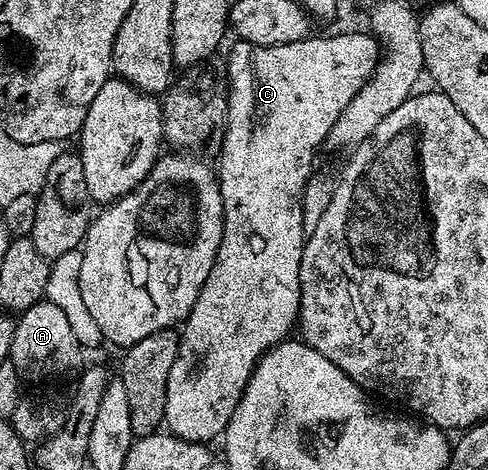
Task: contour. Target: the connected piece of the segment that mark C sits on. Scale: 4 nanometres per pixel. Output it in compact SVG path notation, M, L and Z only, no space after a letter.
M371 32L364 33L336 33L333 37L315 37L309 35L303 41L294 43L282 43L281 45L255 45L249 41L237 40L236 46L228 53L226 60L226 72L228 75L228 121L224 124L224 139L218 146L220 153L220 165L218 164L218 176L220 179L220 194L224 200L224 230L218 247L218 255L214 267L210 267L210 275L206 275L206 283L202 283L202 291L190 311L190 315L182 323L180 333L180 346L178 347L178 359L174 359L174 368L170 371L170 383L166 383L166 411L164 412L164 425L167 432L184 441L203 441L212 443L219 438L224 428L230 423L234 415L234 407L244 394L246 383L252 378L252 372L260 356L278 342L285 340L288 333L297 328L300 316L300 264L302 263L302 251L306 234L302 223L302 195L306 183L314 176L312 164L316 161L316 148L327 142L330 127L338 123L338 115L350 107L350 101L372 74L376 72L376 65L382 56L380 42L372 36Z

